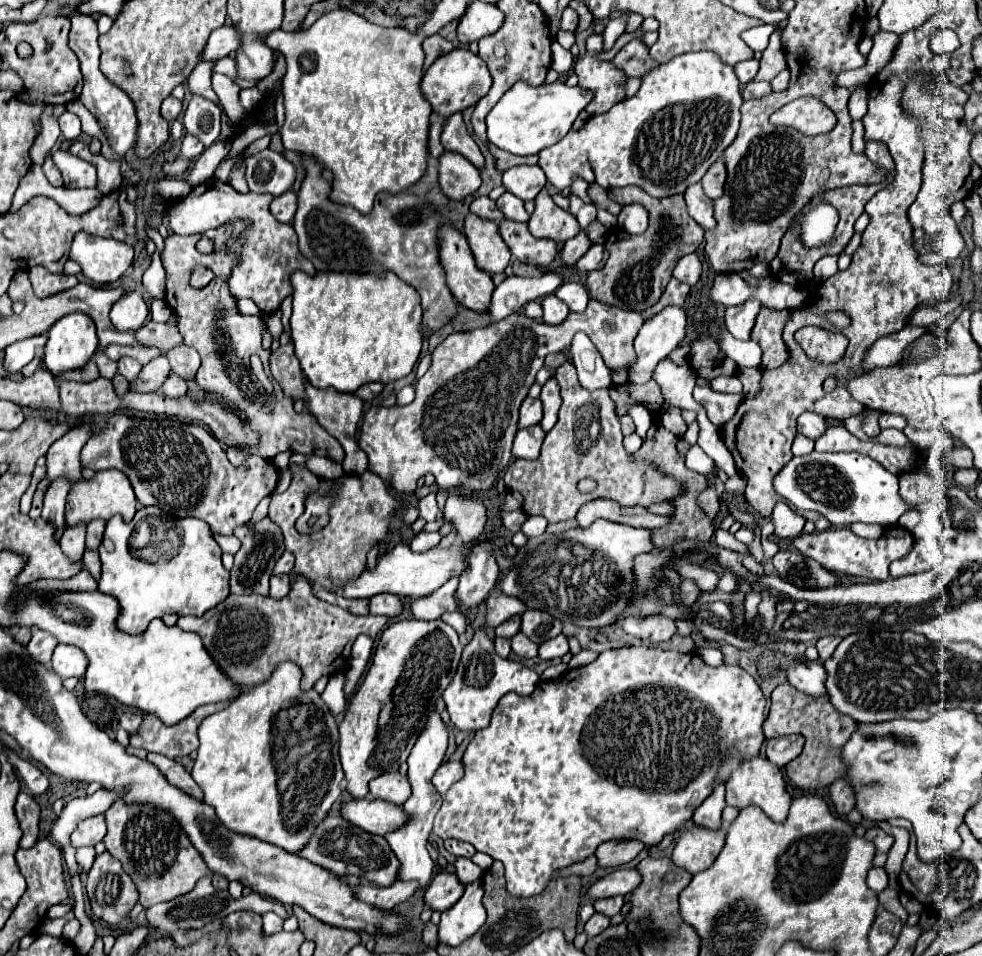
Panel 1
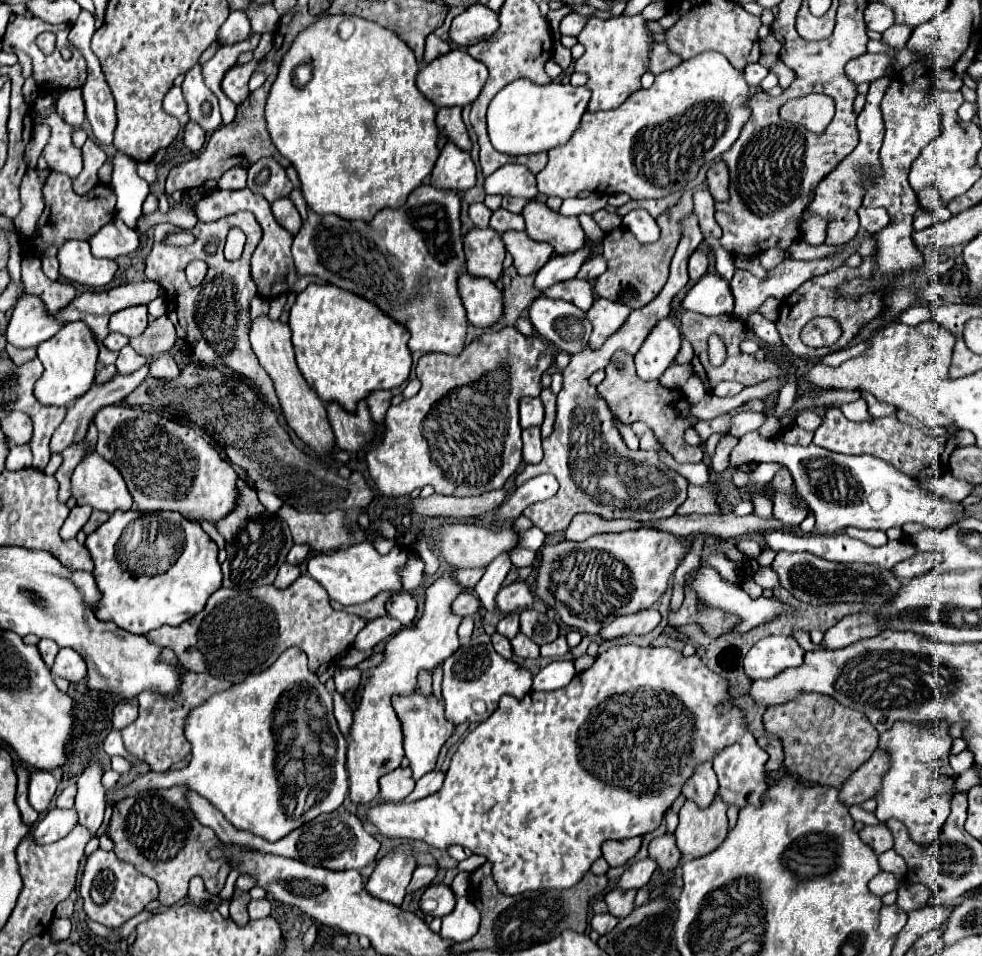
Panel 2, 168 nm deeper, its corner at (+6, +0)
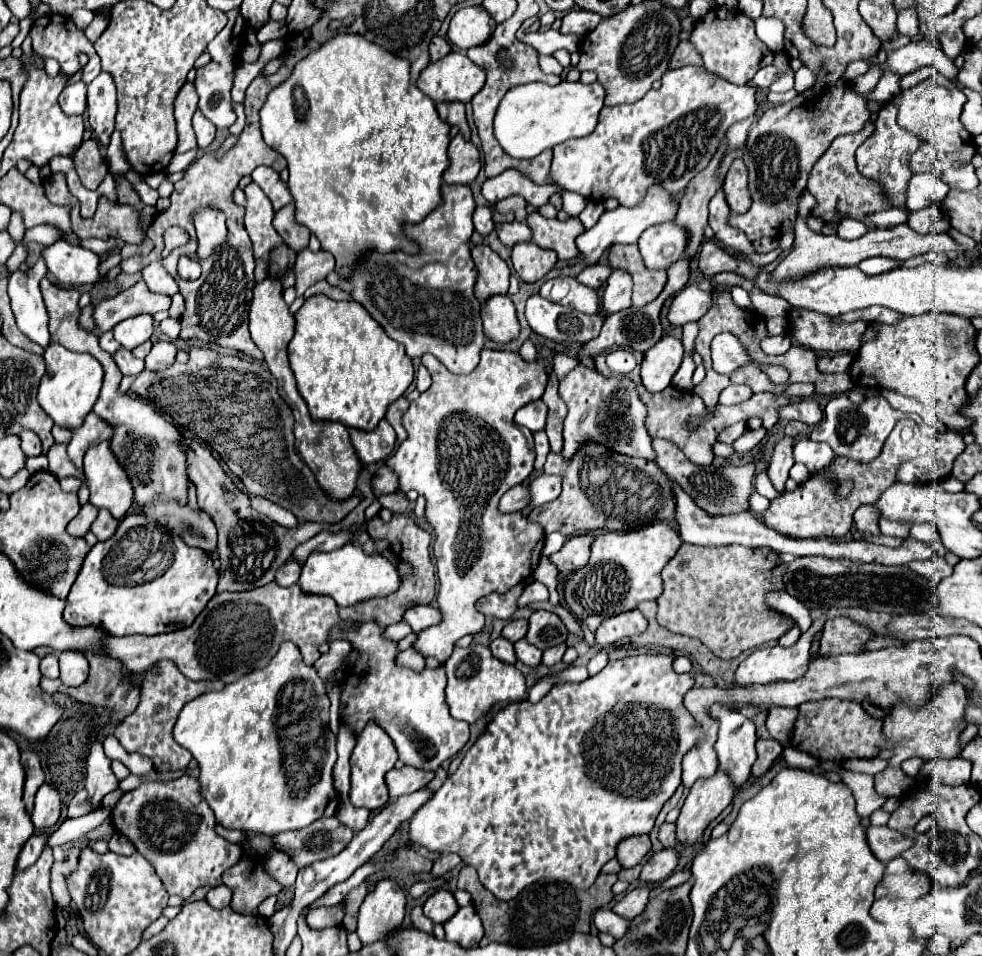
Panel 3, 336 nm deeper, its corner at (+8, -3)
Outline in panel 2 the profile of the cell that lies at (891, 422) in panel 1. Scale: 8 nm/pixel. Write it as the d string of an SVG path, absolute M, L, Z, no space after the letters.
M861 392L863 398L867 400L869 404L869 414L873 418L883 418L883 416L889 416L889 414L895 414L895 408L891 404L881 404L879 400L875 400L875 396L869 396L869 392Z

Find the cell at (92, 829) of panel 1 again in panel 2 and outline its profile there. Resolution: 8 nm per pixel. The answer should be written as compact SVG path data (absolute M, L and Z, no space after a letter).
M91 762L79 776L79 792L75 798L75 810L79 814L79 824L85 824L95 836L97 828L103 822L105 812L105 788L101 784L103 766L101 762Z

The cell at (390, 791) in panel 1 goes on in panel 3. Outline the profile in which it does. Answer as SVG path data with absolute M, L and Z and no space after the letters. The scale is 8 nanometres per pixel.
M407 765L403 769L391 769L385 775L385 781L389 787L389 799L395 801L401 795L415 793L417 789L425 787L431 779L433 779L431 771L421 771L421 769L407 767Z

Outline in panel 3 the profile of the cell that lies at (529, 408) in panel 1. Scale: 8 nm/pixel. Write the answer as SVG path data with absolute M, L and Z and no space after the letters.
M539 399L539 401L533 401L533 403L527 403L525 407L521 407L517 413L515 413L515 423L519 427L527 427L529 431L543 431L545 429L545 417L547 417L547 407L545 403Z

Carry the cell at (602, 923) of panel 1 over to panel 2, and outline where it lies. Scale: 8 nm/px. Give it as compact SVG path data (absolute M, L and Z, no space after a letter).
M595 914L591 920L591 928L603 936L605 932L611 932L617 926L617 922L619 922L619 918L613 914Z

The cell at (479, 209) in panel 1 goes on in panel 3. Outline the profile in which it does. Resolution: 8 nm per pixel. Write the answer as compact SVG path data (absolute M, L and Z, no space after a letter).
M475 207L473 225L475 225L475 229L477 229L483 237L487 237L487 235L493 231L493 215L491 215L491 209L489 209L489 207Z

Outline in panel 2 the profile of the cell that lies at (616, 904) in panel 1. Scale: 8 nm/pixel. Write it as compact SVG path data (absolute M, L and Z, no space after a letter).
M613 890L605 896L605 902L609 906L609 914L617 916L617 918L625 918L629 916L629 912L633 912L633 902L635 902L635 894L637 890Z

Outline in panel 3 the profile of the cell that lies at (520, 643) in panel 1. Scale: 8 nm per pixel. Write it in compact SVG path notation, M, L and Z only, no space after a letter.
M525 639L515 643L515 653L517 653L517 659L523 661L525 665L537 667L541 663L541 651L537 647L533 647L531 643L527 643Z

